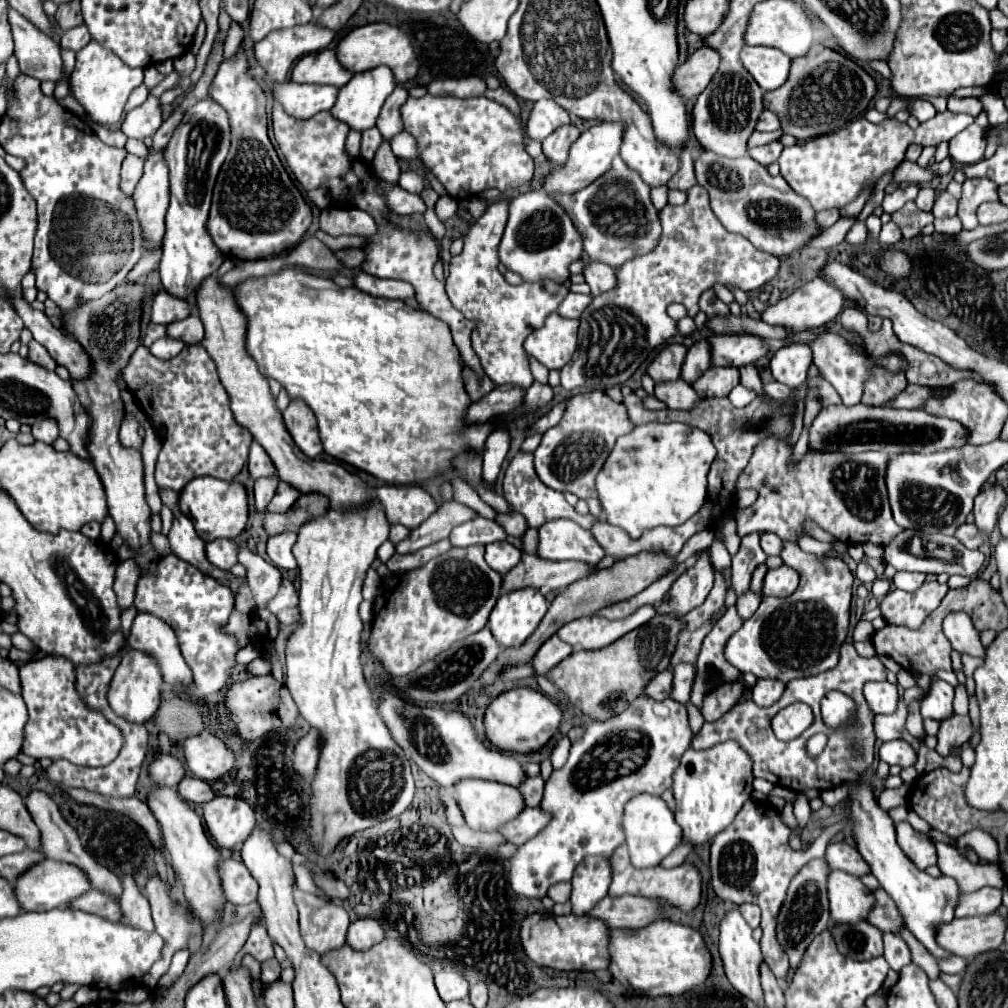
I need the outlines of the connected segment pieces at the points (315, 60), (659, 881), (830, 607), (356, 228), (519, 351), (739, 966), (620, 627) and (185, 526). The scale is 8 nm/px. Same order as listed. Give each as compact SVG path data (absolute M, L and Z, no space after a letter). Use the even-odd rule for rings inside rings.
M324 49L318 53L304 55L292 69L290 79L296 83L312 83L312 85L334 85L342 87L350 81L352 73L346 71L332 49Z
M620 845L612 857L612 883L610 883L610 893L614 897L630 893L630 895L640 895L640 897L648 897L648 899L658 899L658 901L666 901L668 905L688 913L694 907L698 907L700 897L702 897L702 877L700 871L692 865L692 863L682 863L678 867L672 869L664 869L664 867L650 867L650 869L636 869L630 863L628 857L628 847Z
M786 543L784 551L780 553L784 561L802 561L802 581L796 593L786 599L764 597L758 611L744 621L744 625L728 639L726 643L726 659L740 671L740 673L754 673L758 679L778 679L788 683L796 677L808 677L824 673L838 663L840 645L848 633L848 611L852 599L852 573L846 563L838 557L816 557L804 553L796 543Z
M356 207L344 209L324 209L320 215L320 229L328 235L364 235L372 237L378 231L378 225L371 215Z
M496 199L488 211L470 227L464 237L464 249L450 261L450 275L446 277L446 293L452 305L466 317L476 321L472 331L472 347L480 357L486 375L496 385L518 385L528 389L534 381L528 357L524 351L524 339L540 329L550 313L554 313L568 295L568 287L556 285L554 281L520 283L510 285L498 271L498 243L504 233L508 219L508 205L512 199Z
M740 911L726 913L726 917L720 923L720 959L722 959L724 973L726 973L728 981L732 983L732 987L738 993L746 995L748 999L756 1001L760 1007L764 1007L764 995L762 995L760 973L758 973L758 965L760 965L762 953L760 953L758 941L752 939L752 929L744 921L744 917L740 915Z
M646 605L646 607L640 607L636 613L632 613L630 617L618 619L618 621L610 621L600 615L580 617L566 623L558 631L558 637L568 645L572 645L574 649L602 649L614 643L616 639L620 639L622 635L630 633L632 629L648 623L654 615L656 615L654 607Z
M160 489L160 497L162 497L162 503L168 505L172 509L172 513L174 513L174 523L172 523L170 533L168 533L172 553L176 557L188 561L196 569L200 569L204 575L214 577L216 581L220 581L220 585L228 585L228 589L236 597L236 585L240 585L240 581L246 581L246 579L244 577L234 577L230 571L216 569L204 557L204 545L206 543L194 531L192 521L186 515L182 515L182 511L178 509L178 493L176 491L172 491L172 489Z

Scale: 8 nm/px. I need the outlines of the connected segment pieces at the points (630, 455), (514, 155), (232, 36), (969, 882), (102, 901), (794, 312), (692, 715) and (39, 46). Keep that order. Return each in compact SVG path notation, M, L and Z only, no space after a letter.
M646 423L618 439L596 477L598 499L610 525L622 527L632 539L658 525L680 525L706 501L706 475L716 457L712 439L684 423Z
M426 93L400 107L404 129L416 139L420 161L454 199L466 199L486 189L516 189L534 175L532 157L522 145L518 119L486 97L456 99Z
M232 21L230 23L230 31L228 31L228 37L226 37L226 45L224 45L224 59L228 59L236 49L234 49L234 45L240 45L242 43L242 37L244 37L244 29L242 29L242 25L240 23L236 23L236 21Z
M934 841L934 845L940 871L954 877L962 893L974 893L986 885L1004 887L1004 873L998 865L972 865L964 855L956 851L956 847L942 841Z
M90 889L90 893L84 893L84 897L76 897L76 901L72 901L72 905L68 905L70 909L80 909L92 915L100 915L108 921L120 921L122 911L120 911L120 903L114 897L108 897L96 889Z
M816 277L816 279L808 281L804 287L796 289L792 295L788 295L788 297L780 299L778 303L766 307L760 313L760 319L764 323L768 323L768 325L780 325L780 327L792 329L794 333L808 331L808 329L818 329L818 327L830 323L842 311L844 301L846 301L846 297L836 287L832 287L830 283L826 283L820 277Z
M689 701L686 703L686 708L688 711L688 720L690 728L692 729L693 735L696 735L698 731L702 728L705 720L701 714L701 711L691 704Z
M10 9L8 13L10 25L12 25L12 35L14 35L14 53L18 57L20 63L20 71L24 75L36 77L38 81L62 81L66 79L70 83L70 75L64 73L64 65L62 65L62 57L60 57L60 45L56 41L52 41L50 37L42 35L28 19L24 19L16 9Z

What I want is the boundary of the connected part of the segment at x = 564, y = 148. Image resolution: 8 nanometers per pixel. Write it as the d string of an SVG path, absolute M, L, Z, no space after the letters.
M572 123L572 125L562 125L560 129L556 129L556 133L552 133L548 139L544 139L542 149L544 153L550 157L552 167L560 165L566 161L568 157L568 147L580 137L580 129Z

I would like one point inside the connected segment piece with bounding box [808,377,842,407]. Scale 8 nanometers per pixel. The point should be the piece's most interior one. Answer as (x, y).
(827, 393)

